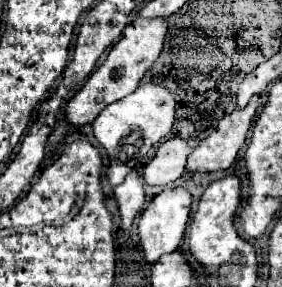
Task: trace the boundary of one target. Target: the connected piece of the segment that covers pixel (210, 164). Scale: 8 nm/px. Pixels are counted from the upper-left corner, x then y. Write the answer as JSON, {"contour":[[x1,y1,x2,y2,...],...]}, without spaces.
{"contour":[[253,95,247,107,235,109,231,115,225,115,217,123,217,131,213,131,191,151,191,155,187,157,187,171,207,173,229,169,237,157,237,151,245,143,247,131,259,105,261,95]]}

